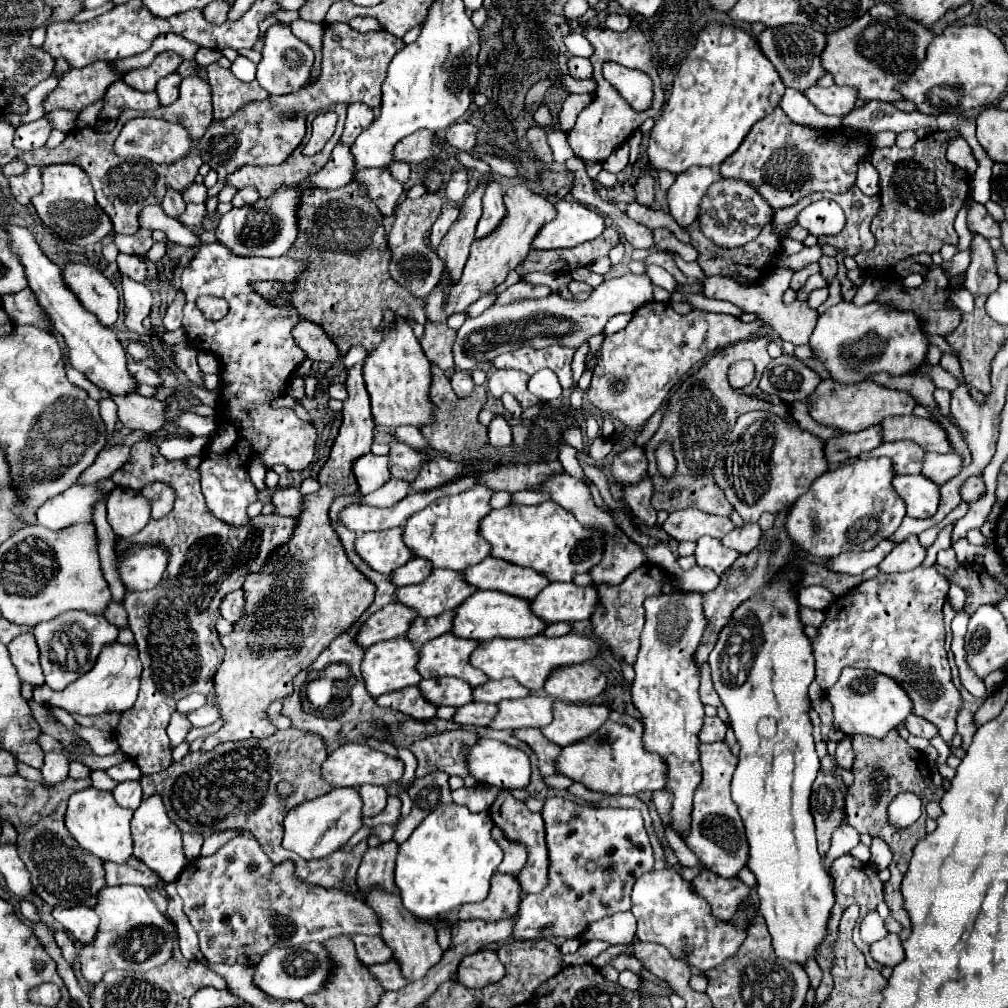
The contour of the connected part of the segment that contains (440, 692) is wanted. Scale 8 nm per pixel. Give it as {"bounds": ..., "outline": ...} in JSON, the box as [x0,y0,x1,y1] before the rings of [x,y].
{"bounds":[418,678,472,708],"outline":[[[430,678],[418,684],[422,696],[434,706],[460,708],[472,702],[472,688],[464,680],[456,678]]]}

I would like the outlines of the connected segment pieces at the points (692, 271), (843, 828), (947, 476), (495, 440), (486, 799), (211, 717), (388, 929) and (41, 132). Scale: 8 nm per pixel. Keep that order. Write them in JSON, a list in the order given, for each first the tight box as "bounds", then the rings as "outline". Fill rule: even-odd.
[{"bounds":[670,252,818,346],"outline":[[[670,252],[674,254],[674,262],[676,266],[684,272],[684,276],[694,276],[698,280],[702,280],[704,284],[704,296],[708,298],[714,298],[714,300],[728,300],[732,302],[734,306],[738,306],[742,312],[752,312],[758,316],[758,320],[762,320],[764,324],[768,324],[770,328],[774,328],[782,340],[788,340],[792,342],[794,346],[800,346],[800,344],[806,344],[808,346],[808,340],[810,340],[810,332],[814,330],[816,326],[816,320],[818,320],[818,314],[809,307],[807,302],[794,301],[791,304],[784,304],[782,302],[782,294],[788,290],[788,284],[790,284],[790,278],[792,278],[792,270],[788,268],[774,268],[770,274],[766,274],[766,278],[760,280],[760,284],[756,286],[740,286],[736,282],[732,282],[728,276],[706,276],[702,272],[702,268],[696,264],[696,262],[684,262],[676,252]]]},{"bounds":[824,820,860,874],"outline":[[[842,820],[842,824],[840,824],[840,826],[834,830],[834,834],[832,834],[830,850],[828,850],[826,856],[824,856],[826,872],[830,874],[830,864],[832,864],[838,856],[848,854],[858,842],[860,842],[860,834],[858,834],[846,820]]]},{"bounds":[922,452,962,484],"outline":[[[954,452],[948,454],[926,454],[922,462],[922,476],[930,478],[936,484],[946,484],[954,476],[958,476],[962,470],[960,456]]]},{"bounds":[488,416,512,448],"outline":[[[496,416],[490,426],[488,426],[488,436],[490,436],[490,444],[494,448],[504,448],[510,446],[512,442],[512,432],[510,432],[510,424],[504,416]]]},{"bounds":[452,784,500,812],"outline":[[[480,784],[480,786],[472,786],[472,788],[458,788],[452,792],[452,798],[454,798],[454,802],[468,806],[472,812],[484,812],[492,806],[498,792],[500,790],[496,790],[494,786]]]},{"bounds":[186,704,218,728],"outline":[[[204,704],[202,708],[198,708],[198,710],[194,710],[194,712],[188,712],[186,718],[190,720],[192,726],[200,728],[200,726],[210,726],[212,722],[216,722],[216,720],[218,720],[218,712],[216,712],[216,708],[212,708],[210,704]]]},{"bounds":[364,888,442,982],"outline":[[[372,888],[372,892],[368,892],[364,900],[382,918],[382,940],[388,944],[388,948],[394,954],[394,960],[400,964],[402,976],[408,982],[424,978],[426,972],[432,966],[436,966],[442,958],[442,948],[436,942],[436,930],[428,928],[428,922],[416,920],[410,912],[404,912],[404,906],[400,904],[398,894],[388,894],[388,892],[380,892],[380,888]]]},{"bounds":[14,118,52,152],"outline":[[[46,118],[28,122],[28,124],[20,124],[16,128],[16,134],[14,134],[14,146],[18,150],[26,150],[26,152],[36,150],[36,148],[46,144],[50,130],[52,130],[52,126],[48,124]]]}]

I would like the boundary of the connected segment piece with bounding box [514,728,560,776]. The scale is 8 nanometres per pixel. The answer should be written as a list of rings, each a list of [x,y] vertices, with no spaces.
[[[524,728],[524,730],[514,730],[514,736],[522,742],[526,742],[534,754],[538,756],[538,768],[540,768],[540,774],[542,776],[550,776],[550,774],[556,774],[556,768],[554,768],[554,760],[556,756],[560,754],[560,746],[558,744],[552,744],[540,730],[536,728]]]

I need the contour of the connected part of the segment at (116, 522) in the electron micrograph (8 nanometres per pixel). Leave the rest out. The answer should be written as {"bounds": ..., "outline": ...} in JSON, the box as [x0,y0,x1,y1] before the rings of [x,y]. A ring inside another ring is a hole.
{"bounds":[108,488,150,536],"outline":[[[114,488],[108,498],[108,522],[116,536],[132,536],[140,532],[150,520],[148,500],[138,490]]]}

